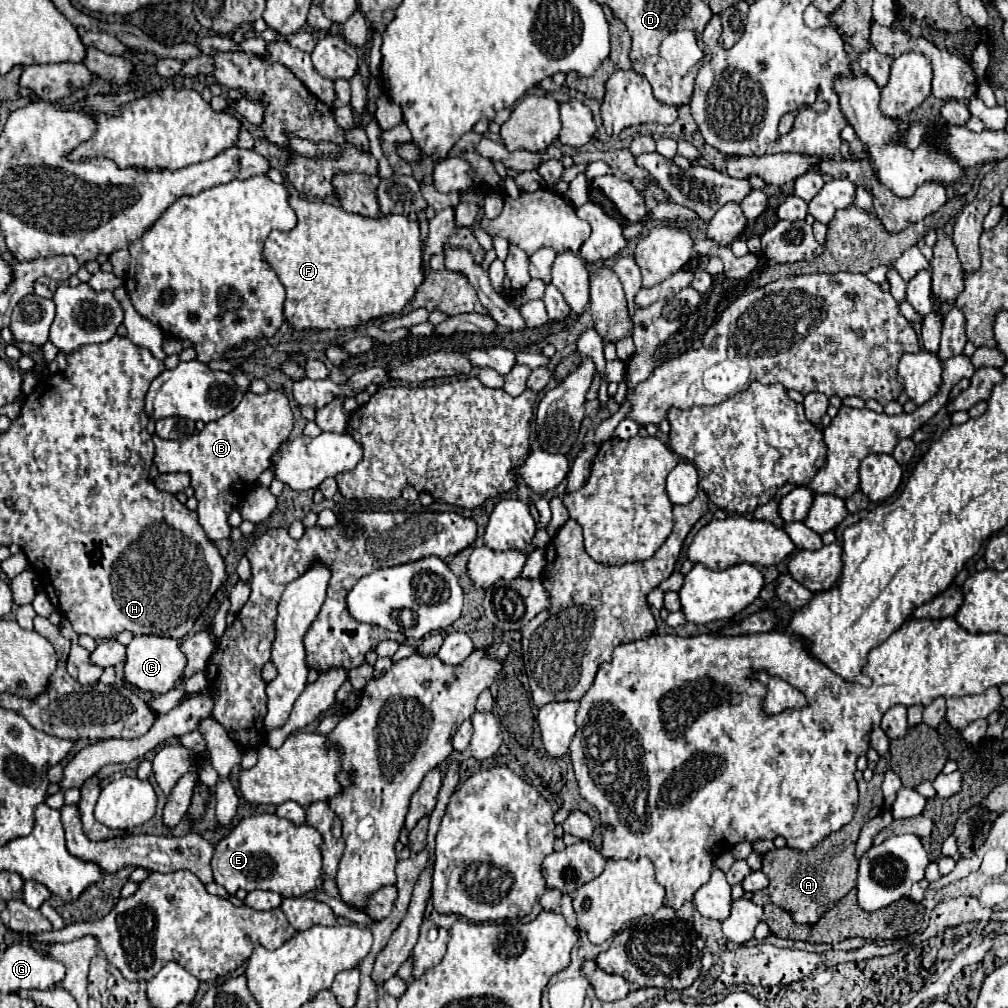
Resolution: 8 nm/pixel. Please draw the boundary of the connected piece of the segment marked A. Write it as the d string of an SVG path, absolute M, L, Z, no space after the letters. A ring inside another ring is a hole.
M874 774L872 780L868 782L864 778L858 780L860 806L854 818L850 820L850 824L842 826L838 832L832 832L830 836L826 836L826 840L822 840L818 848L812 848L810 852L798 852L796 848L784 846L784 848L774 848L768 854L764 854L762 872L768 876L770 884L764 890L756 892L752 902L758 906L772 902L784 908L796 924L804 924L804 926L814 926L824 912L834 908L834 904L856 886L858 860L854 856L854 844L858 840L860 828L864 826L864 822L878 816L884 806L882 790L880 790L882 780L884 780L882 774Z

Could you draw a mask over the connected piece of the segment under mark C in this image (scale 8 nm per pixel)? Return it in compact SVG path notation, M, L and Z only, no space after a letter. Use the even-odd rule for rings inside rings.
M134 636L134 640L126 648L126 666L124 676L126 680L152 694L166 694L182 684L182 672L186 668L186 656L180 652L178 642L174 638L164 636Z

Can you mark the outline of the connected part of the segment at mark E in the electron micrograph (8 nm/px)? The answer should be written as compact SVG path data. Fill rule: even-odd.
M276 814L242 818L238 826L214 848L214 882L224 886L228 894L236 894L236 890L242 888L246 892L270 890L282 894L284 898L304 896L322 884L320 842L322 838L312 826L296 826Z

